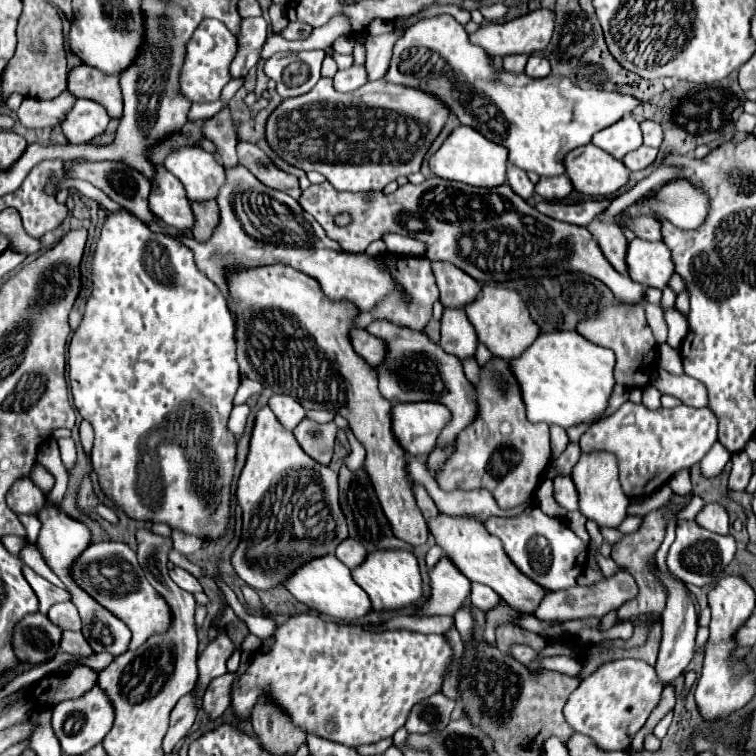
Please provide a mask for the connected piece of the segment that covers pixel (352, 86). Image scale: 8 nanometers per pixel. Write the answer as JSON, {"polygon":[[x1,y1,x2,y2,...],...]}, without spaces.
{"polygon":[[364,64,346,68,346,70,338,70,336,76,334,76,334,86,336,86,336,90,342,90,342,92,358,90,366,82,368,82,368,76,366,76,366,66]]}

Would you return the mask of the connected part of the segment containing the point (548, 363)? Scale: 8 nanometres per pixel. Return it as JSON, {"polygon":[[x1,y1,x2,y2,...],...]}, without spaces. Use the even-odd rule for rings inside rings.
{"polygon":[[578,332,540,334,520,358,510,360,510,366,514,366,514,374,522,386,530,422,556,424,564,430,580,424,594,424,604,418,616,384,614,352,588,342]]}

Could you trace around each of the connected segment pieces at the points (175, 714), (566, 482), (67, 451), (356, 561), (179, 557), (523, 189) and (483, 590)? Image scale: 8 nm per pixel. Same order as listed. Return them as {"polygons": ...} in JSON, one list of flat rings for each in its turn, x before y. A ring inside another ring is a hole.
{"polygons":[[[194,690,186,696,182,696,178,700,178,704,174,706,172,714,170,714,170,728,168,728,168,734,164,738,164,752,172,752,176,748,176,744,186,736,186,732,190,730,190,726,194,724,194,718,196,718,196,712,198,712,198,706,196,706,196,694]],[[568,476,554,478,554,498,568,512,574,512,578,508,578,494,576,494,572,478,568,478]],[[60,438,58,440,58,446,60,446,60,456,62,456,62,464,66,468,68,474,72,474,74,466,76,466,76,460,78,460,78,450,76,450,76,444,72,438]],[[352,538,342,542,342,546,338,546,336,550,336,558,352,570,358,568,366,560,366,556,368,552,362,548,362,544,358,544,358,540,352,540]],[[172,550,169,554,169,561,171,561,175,566,181,567,190,572,192,575,198,576,198,578,201,578,203,575,201,568,191,563,185,556,176,550]],[[518,166,508,168,508,184,522,198,530,198,534,194,534,184,530,182,528,174,524,170,520,170]],[[472,584,470,602,472,602,472,606,476,606,478,610,486,612,486,610,490,610,492,606,496,606,496,604,500,602,500,598,498,598,498,594,494,594,494,590,490,590,488,586]]]}

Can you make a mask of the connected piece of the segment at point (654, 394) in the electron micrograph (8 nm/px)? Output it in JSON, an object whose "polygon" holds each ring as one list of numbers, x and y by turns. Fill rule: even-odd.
{"polygon":[[650,384,644,388,644,396,642,396,642,404,648,406,650,410,656,410,660,408,660,392]]}

